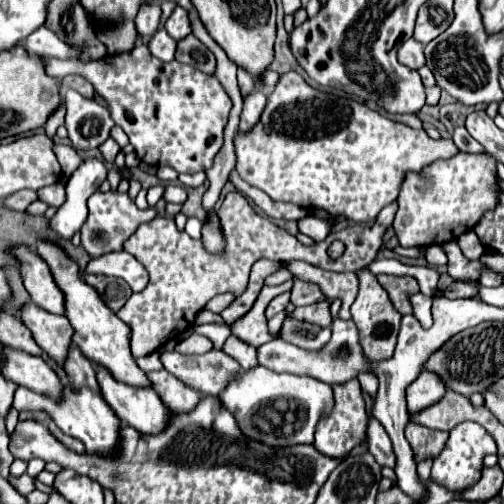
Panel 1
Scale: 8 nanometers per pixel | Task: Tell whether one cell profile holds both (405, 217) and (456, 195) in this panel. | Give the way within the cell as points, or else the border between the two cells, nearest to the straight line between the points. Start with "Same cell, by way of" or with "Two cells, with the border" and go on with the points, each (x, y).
Same cell, by way of (442, 201)

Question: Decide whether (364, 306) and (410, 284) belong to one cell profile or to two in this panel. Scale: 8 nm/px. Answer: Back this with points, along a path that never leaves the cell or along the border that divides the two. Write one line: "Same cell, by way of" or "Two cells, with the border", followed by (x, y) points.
Two cells, with the border (377, 275), (381, 287), (384, 287), (384, 290), (389, 293), (392, 306), (402, 315)

